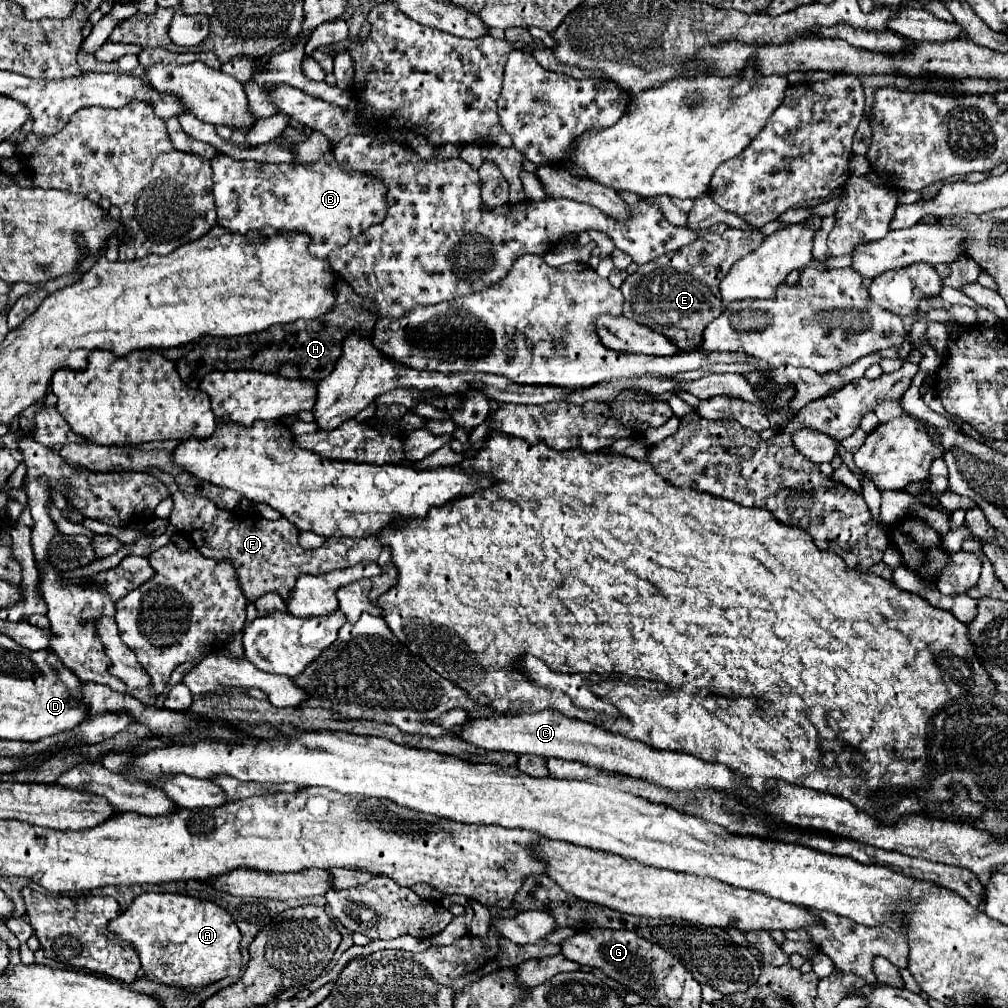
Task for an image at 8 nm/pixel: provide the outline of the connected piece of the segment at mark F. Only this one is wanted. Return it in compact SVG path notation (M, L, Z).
M175 491L171 495L173 511L169 515L169 523L177 529L185 529L185 535L193 541L193 545L215 561L233 561L237 565L237 581L241 581L241 591L247 601L257 601L261 595L275 591L285 597L293 591L293 585L299 575L323 575L335 569L353 567L359 561L377 561L381 553L381 541L377 537L365 539L327 539L327 543L319 549L303 549L297 543L299 529L289 523L285 517L279 521L269 521L253 513L239 511L223 511L213 505L211 499Z

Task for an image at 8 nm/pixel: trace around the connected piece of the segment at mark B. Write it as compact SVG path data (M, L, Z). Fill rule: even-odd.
M333 151L325 153L313 165L271 165L217 155L211 167L217 223L221 227L233 233L265 225L283 231L303 231L309 233L309 251L317 257L327 257L335 247L349 243L357 233L377 225L387 213L385 183L369 173L339 167Z

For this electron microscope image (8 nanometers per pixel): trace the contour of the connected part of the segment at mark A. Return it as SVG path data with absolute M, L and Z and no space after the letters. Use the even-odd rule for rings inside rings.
M141 893L125 913L109 921L109 931L133 945L149 981L175 985L187 993L221 981L241 971L241 933L233 917L211 901L171 893Z

